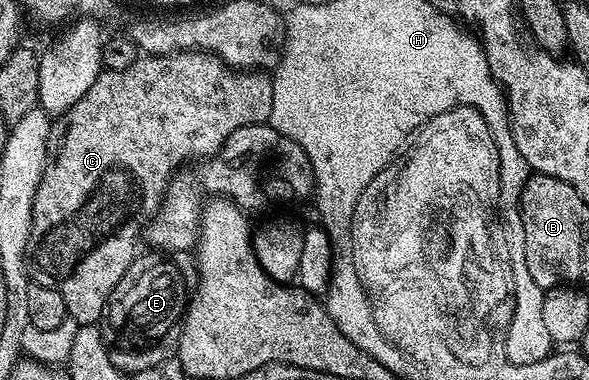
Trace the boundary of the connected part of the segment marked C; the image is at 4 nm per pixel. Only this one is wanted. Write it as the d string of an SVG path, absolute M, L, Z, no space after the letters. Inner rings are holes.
M178 52L164 56L141 56L131 68L123 68L123 72L102 69L100 76L87 88L87 96L79 100L64 116L58 117L52 123L49 136L49 154L42 182L35 192L33 227L30 230L28 249L28 274L38 286L46 286L59 296L63 296L65 313L82 326L91 326L102 321L105 313L105 303L108 302L111 292L125 279L125 275L134 269L133 261L137 258L137 245L143 242L143 231L151 219L162 207L165 201L165 192L169 183L182 168L184 162L192 158L206 160L220 152L221 146L237 128L247 125L268 123L271 116L271 100L273 99L273 80L265 72L246 72L234 70L225 65L216 54L187 54Z

